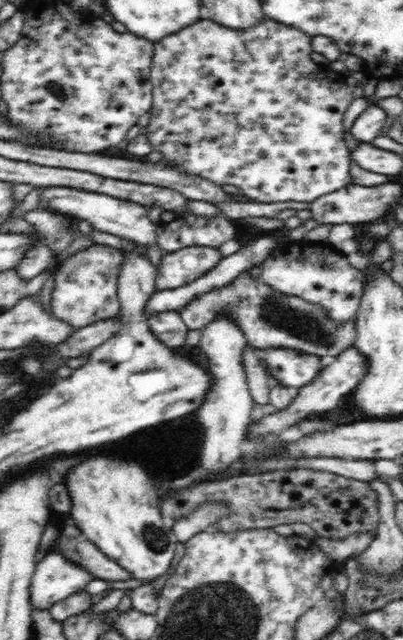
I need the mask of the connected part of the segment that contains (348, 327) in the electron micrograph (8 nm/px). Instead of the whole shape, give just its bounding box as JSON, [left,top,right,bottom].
[180,273,356,360]

